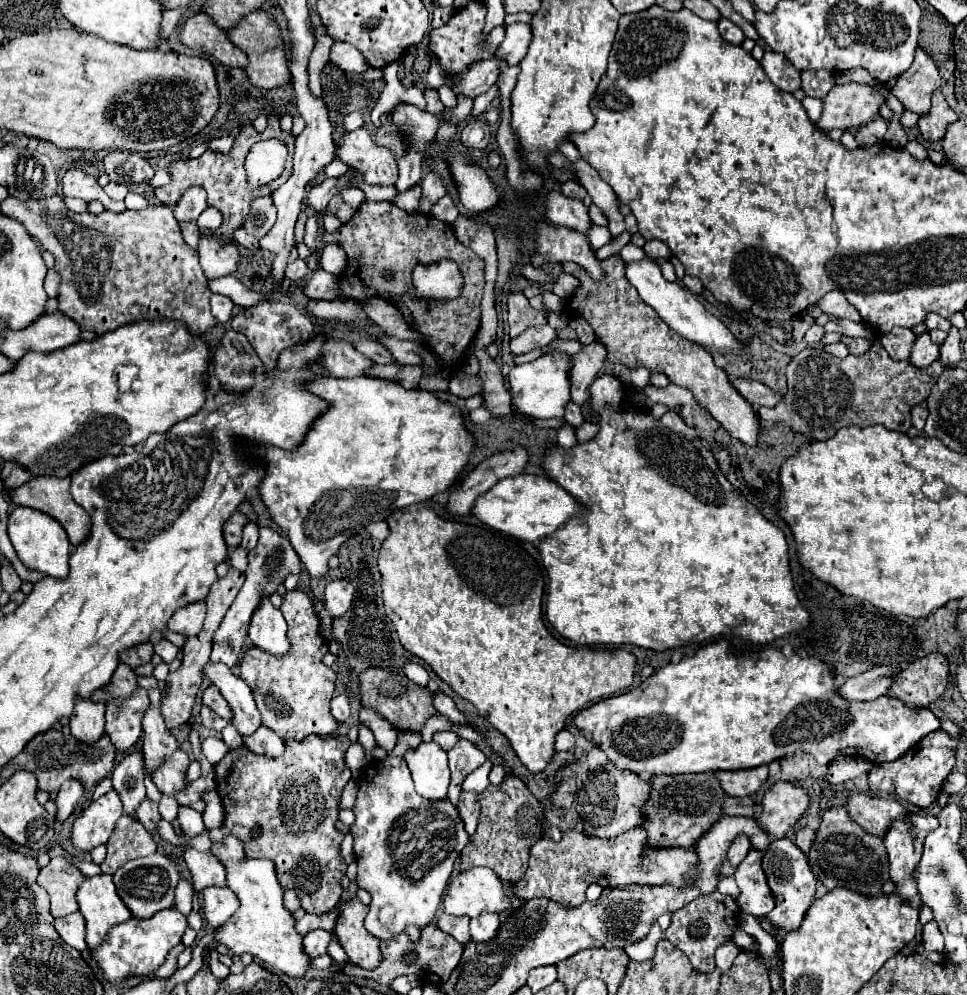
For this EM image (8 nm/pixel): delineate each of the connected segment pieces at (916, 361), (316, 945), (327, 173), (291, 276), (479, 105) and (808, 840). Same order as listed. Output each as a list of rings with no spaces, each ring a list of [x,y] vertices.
[[[924,332],[920,336],[916,336],[916,346],[912,348],[912,358],[908,358],[908,362],[912,362],[912,366],[916,368],[926,368],[930,366],[934,360],[938,360],[938,344],[930,342],[930,334]]]
[[[312,930],[304,936],[304,952],[314,960],[322,954],[326,954],[326,946],[330,942],[334,934],[332,932],[326,932],[326,930]]]
[[[332,160],[326,168],[324,168],[324,180],[326,178],[336,178],[336,176],[342,176],[342,174],[346,174],[346,170],[348,170],[348,166],[344,164],[344,162],[340,162],[340,160]]]
[[[294,260],[292,264],[288,264],[286,266],[286,270],[284,270],[284,278],[288,278],[290,282],[298,282],[298,280],[302,280],[304,276],[308,274],[308,264],[304,262],[304,260]]]
[[[496,84],[492,86],[492,90],[490,90],[488,94],[482,94],[482,96],[478,96],[478,98],[474,98],[474,104],[472,104],[470,116],[480,116],[480,114],[488,108],[488,104],[492,102],[492,98],[496,98]]]
[[[802,826],[802,828],[798,828],[798,832],[794,834],[794,844],[796,844],[802,852],[808,852],[810,846],[812,846],[812,842],[814,842],[814,836],[816,836],[814,830]]]

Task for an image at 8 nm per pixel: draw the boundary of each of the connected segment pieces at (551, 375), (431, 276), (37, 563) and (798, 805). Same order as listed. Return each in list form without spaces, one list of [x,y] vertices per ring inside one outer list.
[[[566,354],[540,356],[532,362],[514,366],[508,374],[514,414],[520,414],[520,416],[526,416],[526,418],[532,418],[532,420],[564,416],[564,406],[570,400],[568,368],[570,368],[570,360],[568,360]]]
[[[442,260],[432,266],[418,264],[412,272],[416,298],[424,300],[452,300],[458,298],[462,290],[462,276],[452,260]]]
[[[16,506],[10,510],[8,514],[8,536],[10,542],[18,554],[18,558],[22,560],[22,564],[30,570],[38,570],[46,576],[54,576],[54,578],[66,578],[68,574],[68,556],[70,556],[70,542],[68,536],[64,532],[64,528],[50,518],[48,514],[34,510],[34,508],[24,508],[24,506]]]
[[[776,782],[762,796],[762,814],[754,816],[760,828],[768,836],[784,838],[796,824],[796,820],[808,810],[808,794],[794,782]]]

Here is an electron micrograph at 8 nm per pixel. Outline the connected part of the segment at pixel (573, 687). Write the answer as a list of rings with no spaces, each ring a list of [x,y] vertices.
[[[420,508],[420,510],[412,510],[412,512],[392,512],[388,518],[388,526],[390,526],[390,536],[384,540],[380,554],[378,554],[378,562],[380,562],[380,574],[382,574],[382,598],[384,598],[384,610],[388,614],[388,618],[392,620],[400,644],[414,656],[418,656],[420,660],[424,660],[438,678],[442,678],[460,698],[472,702],[478,710],[480,716],[486,716],[488,722],[500,730],[508,740],[512,750],[516,752],[516,756],[520,758],[520,762],[532,772],[538,774],[542,772],[552,756],[554,756],[554,736],[566,726],[566,720],[570,714],[580,712],[580,708],[588,708],[590,704],[610,698],[614,694],[620,694],[622,690],[628,690],[632,686],[632,678],[634,678],[634,666],[636,666],[636,658],[632,652],[628,650],[596,650],[596,648],[586,648],[586,646],[566,646],[562,642],[558,642],[548,628],[542,622],[542,592],[544,592],[544,572],[540,568],[538,562],[534,562],[534,558],[520,548],[510,536],[500,534],[492,528],[478,528],[478,526],[468,526],[462,522],[454,522],[448,518],[440,518],[438,514],[434,514],[432,508]]]

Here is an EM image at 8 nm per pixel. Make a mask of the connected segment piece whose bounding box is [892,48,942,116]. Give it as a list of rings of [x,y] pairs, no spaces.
[[[916,48],[912,66],[896,78],[892,94],[904,104],[906,110],[916,114],[926,114],[930,110],[930,96],[942,84],[934,60],[922,50]]]

